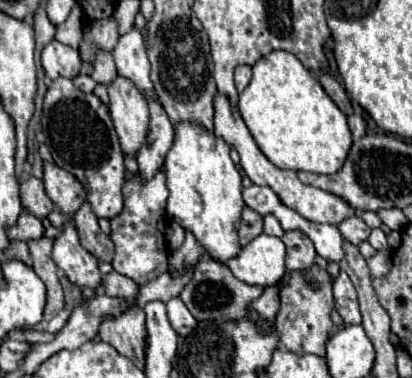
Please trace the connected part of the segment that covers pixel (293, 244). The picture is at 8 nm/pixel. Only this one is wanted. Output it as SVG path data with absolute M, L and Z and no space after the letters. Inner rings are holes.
M288 231L282 237L284 245L286 245L286 271L300 271L306 269L314 263L316 257L316 249L310 243L310 239L306 235L302 235L302 231Z

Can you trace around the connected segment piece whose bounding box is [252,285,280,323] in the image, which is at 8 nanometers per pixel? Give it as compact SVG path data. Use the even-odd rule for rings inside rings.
M274 285L274 287L266 287L264 293L252 303L252 307L266 319L270 319L274 323L274 315L278 311L278 291L280 291L280 285Z

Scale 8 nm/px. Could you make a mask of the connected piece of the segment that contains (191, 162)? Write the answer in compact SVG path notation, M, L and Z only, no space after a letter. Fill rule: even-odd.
M178 123L174 129L174 145L164 161L164 171L170 191L166 203L168 217L190 231L214 261L226 263L236 257L240 251L240 215L246 203L242 199L240 173L230 159L230 147L198 125Z

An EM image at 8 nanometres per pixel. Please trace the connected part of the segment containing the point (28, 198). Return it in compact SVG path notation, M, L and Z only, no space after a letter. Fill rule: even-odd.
M36 177L26 179L20 185L20 191L22 191L22 205L24 205L24 209L28 213L32 213L34 217L44 219L44 217L48 217L50 211L54 211L54 203L46 195L44 183L40 179L36 179Z

